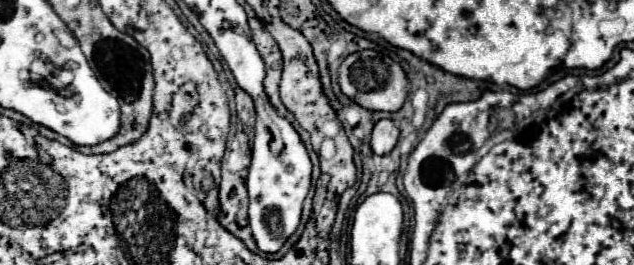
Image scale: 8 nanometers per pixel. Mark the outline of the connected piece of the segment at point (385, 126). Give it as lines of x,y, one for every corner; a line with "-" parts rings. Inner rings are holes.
381,119
373,127
371,149
377,155
387,155
387,153
393,151
397,139
399,139
399,129
393,125
393,121
391,119

